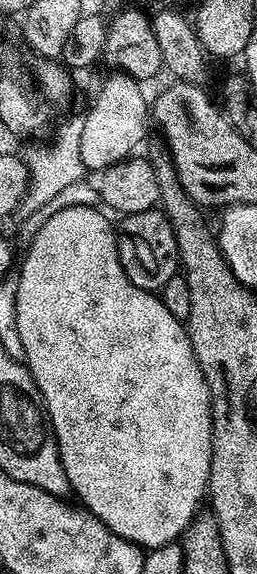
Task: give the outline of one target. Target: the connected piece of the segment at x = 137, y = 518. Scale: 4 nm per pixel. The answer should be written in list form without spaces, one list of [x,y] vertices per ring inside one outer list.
[[[91,205],[67,207],[55,211],[55,215],[51,215],[47,223],[43,223],[43,227],[32,234],[30,241],[33,242],[25,253],[25,262],[22,263],[21,273],[17,277],[17,326],[19,339],[23,339],[24,364],[28,365],[29,373],[35,379],[45,401],[45,409],[49,412],[49,421],[53,424],[53,434],[59,447],[59,459],[63,463],[70,490],[75,497],[77,493],[76,500],[96,515],[108,529],[115,531],[115,535],[127,539],[133,545],[141,546],[142,550],[152,551],[174,544],[184,534],[185,528],[192,523],[206,500],[213,454],[213,416],[207,383],[193,354],[186,326],[175,319],[171,311],[167,311],[156,292],[135,287],[135,283],[127,279],[123,263],[119,259],[114,222],[109,222],[104,215],[106,216],[100,208]]]

